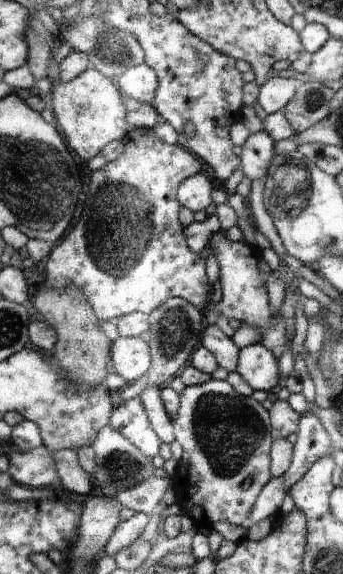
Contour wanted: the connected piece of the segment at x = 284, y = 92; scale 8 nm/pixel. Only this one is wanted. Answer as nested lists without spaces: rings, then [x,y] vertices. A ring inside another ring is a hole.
[[[281,76],[271,77],[267,83],[259,87],[259,105],[268,113],[272,114],[283,110],[293,99],[299,79],[282,78]]]

